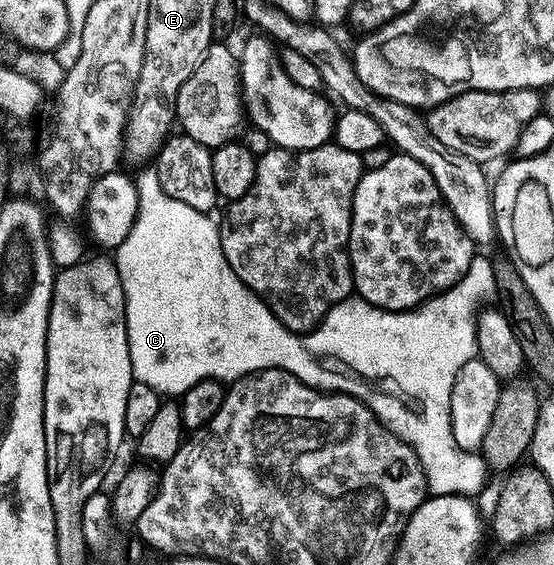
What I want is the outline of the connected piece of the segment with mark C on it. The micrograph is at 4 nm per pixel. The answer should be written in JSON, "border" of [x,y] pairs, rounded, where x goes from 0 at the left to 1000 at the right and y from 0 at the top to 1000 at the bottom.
{"border":[[[265,294],[251,306],[242,306],[244,335],[251,350],[251,377],[240,396],[240,407],[218,428],[211,441],[211,473],[222,492],[222,517],[229,524],[229,589],[233,591],[233,634],[236,635],[238,667],[253,680],[269,681],[278,694],[285,694],[294,704],[327,704],[348,683],[372,673],[390,673],[394,676],[422,676],[433,673],[439,665],[448,665],[471,655],[487,651],[505,651],[522,662],[529,662],[545,680],[554,680],[561,687],[578,688],[592,697],[617,697],[621,701],[643,701],[681,742],[691,749],[700,761],[717,768],[720,775],[731,781],[747,795],[756,807],[756,816],[764,825],[764,837],[771,848],[771,867],[780,878],[839,878],[845,881],[863,880],[863,871],[879,857],[879,841],[883,830],[879,816],[863,802],[848,802],[832,796],[825,789],[825,775],[818,775],[814,759],[814,699],[818,697],[818,676],[839,648],[839,641],[859,635],[861,618],[857,612],[857,570],[861,565],[861,543],[857,531],[865,531],[872,522],[892,519],[894,515],[894,467],[879,462],[872,450],[859,450],[854,464],[847,464],[847,478],[825,497],[810,513],[792,517],[744,545],[740,552],[697,552],[693,545],[673,542],[666,535],[650,531],[646,522],[635,520],[619,531],[608,542],[587,556],[587,563],[561,582],[545,591],[525,588],[507,572],[496,558],[489,554],[489,545],[421,485],[421,471],[406,457],[406,442],[399,442],[399,421],[395,419],[395,396],[381,391],[375,377],[363,372],[348,372],[348,365],[334,365],[334,358],[319,358],[319,350],[305,350],[291,329],[291,315],[280,306],[278,296]]]}

